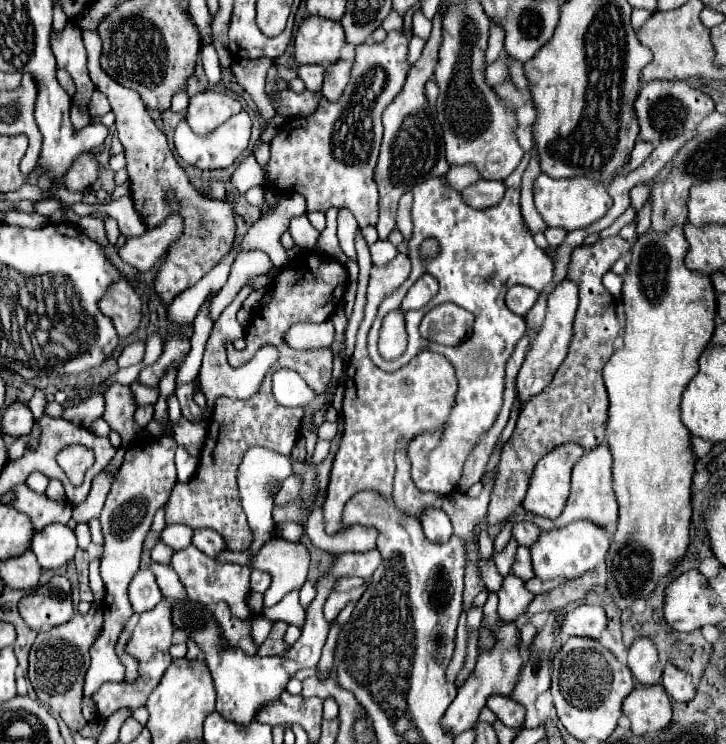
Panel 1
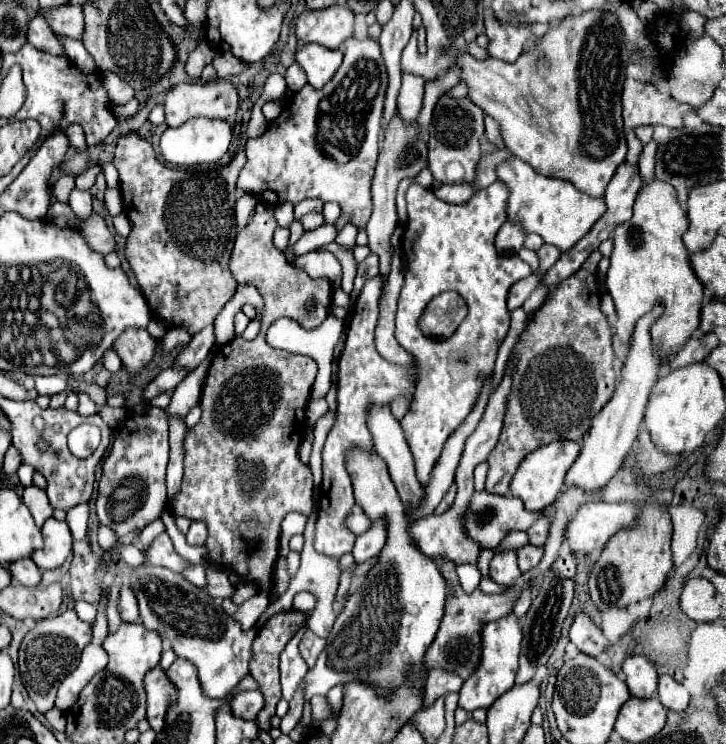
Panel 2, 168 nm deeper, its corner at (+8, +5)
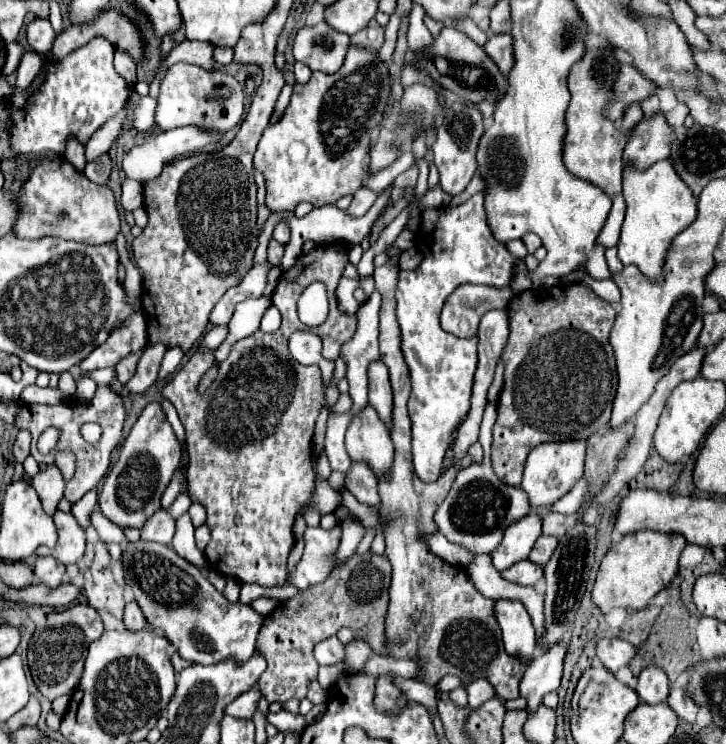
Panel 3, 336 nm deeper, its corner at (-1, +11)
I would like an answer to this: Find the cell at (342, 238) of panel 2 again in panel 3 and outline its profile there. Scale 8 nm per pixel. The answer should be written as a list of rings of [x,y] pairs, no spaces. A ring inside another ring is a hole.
[[[363,186],[353,196],[352,203],[346,210],[346,213],[352,217],[361,217],[374,204],[381,192],[374,192]]]

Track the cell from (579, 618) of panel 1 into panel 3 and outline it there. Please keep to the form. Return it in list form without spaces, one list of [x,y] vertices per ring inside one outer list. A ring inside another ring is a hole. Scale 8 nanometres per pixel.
[[[602,639],[598,643],[596,653],[598,653],[598,659],[602,661],[602,665],[610,673],[616,673],[620,667],[626,667],[634,659],[636,647],[622,639]]]

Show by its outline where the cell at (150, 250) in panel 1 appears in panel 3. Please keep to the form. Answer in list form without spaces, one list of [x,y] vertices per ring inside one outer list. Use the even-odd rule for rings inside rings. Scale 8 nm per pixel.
[[[44,159],[34,167],[28,181],[18,191],[18,215],[12,231],[18,239],[60,237],[86,245],[102,245],[116,239],[120,215],[108,185],[88,181],[64,159]]]

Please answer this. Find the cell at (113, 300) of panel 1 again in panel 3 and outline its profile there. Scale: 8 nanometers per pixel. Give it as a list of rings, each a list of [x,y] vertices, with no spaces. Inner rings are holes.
[[[148,345],[138,361],[134,377],[128,383],[124,383],[122,389],[126,389],[128,393],[144,393],[148,387],[152,387],[158,379],[158,369],[164,353],[166,353],[164,345]]]

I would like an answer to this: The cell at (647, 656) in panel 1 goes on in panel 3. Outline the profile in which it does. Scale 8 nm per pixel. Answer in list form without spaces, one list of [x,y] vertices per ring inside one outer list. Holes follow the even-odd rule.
[[[646,667],[640,677],[638,677],[638,685],[636,685],[636,693],[640,697],[642,703],[646,705],[658,705],[664,703],[670,689],[668,689],[668,677],[662,669],[654,667]]]

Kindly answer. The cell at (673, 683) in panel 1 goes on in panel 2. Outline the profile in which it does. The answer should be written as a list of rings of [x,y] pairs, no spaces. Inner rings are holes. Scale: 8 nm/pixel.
[[[659,675],[657,693],[665,709],[685,711],[685,707],[689,705],[689,691],[679,681],[675,681],[671,675]]]

